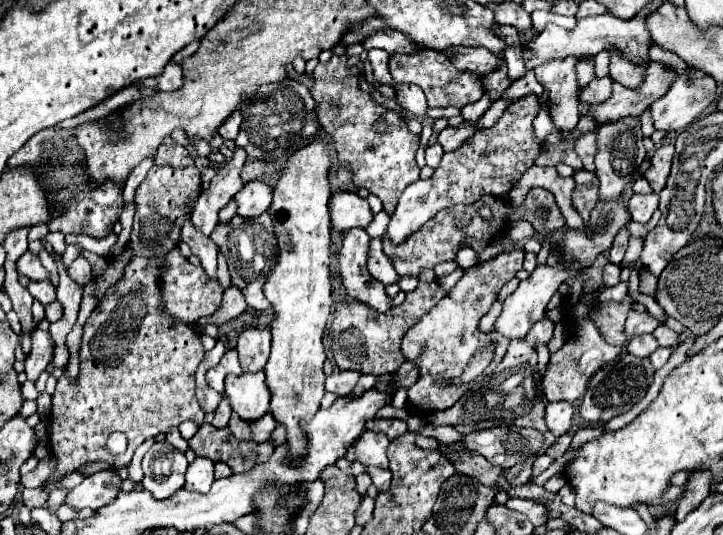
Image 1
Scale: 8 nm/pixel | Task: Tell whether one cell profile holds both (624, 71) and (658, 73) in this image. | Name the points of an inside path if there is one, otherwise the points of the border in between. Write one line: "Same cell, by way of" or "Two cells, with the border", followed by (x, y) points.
Two cells, with the border (613, 81), (626, 85), (628, 88), (637, 88), (642, 83), (642, 80), (645, 79), (645, 71), (647, 65)

